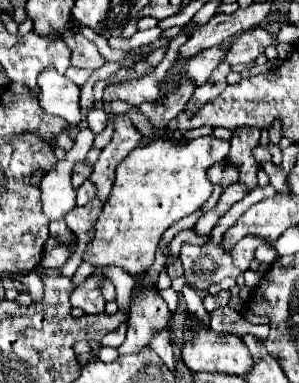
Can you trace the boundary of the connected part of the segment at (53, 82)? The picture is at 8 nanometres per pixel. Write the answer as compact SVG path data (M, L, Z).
M53 66L45 68L39 74L39 106L53 116L61 116L69 122L69 126L77 126L81 122L79 108L79 86L71 82L67 76L59 74Z

